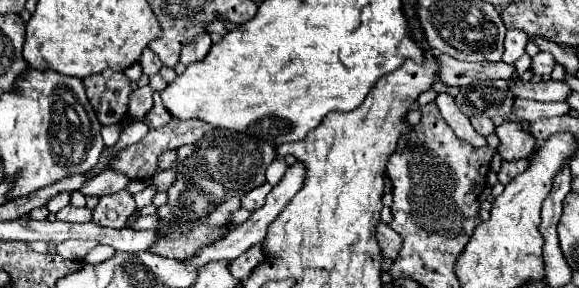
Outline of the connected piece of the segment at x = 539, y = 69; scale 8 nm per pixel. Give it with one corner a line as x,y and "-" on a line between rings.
541,51
539,55
533,57
533,63
531,63
533,75
537,75
537,77
549,77
553,67
555,67
555,59
553,59
551,53
543,53

